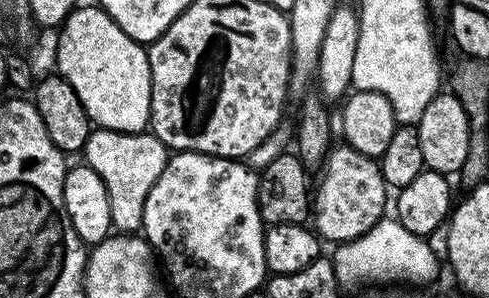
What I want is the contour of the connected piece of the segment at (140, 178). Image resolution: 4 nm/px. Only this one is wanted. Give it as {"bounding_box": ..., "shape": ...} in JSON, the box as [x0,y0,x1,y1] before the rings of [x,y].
{"bounding_box":[83,129,170,233],"shape":[[[92,129],[84,142],[83,162],[101,178],[109,199],[111,226],[120,233],[136,233],[141,230],[142,209],[154,181],[162,177],[170,158],[169,148],[157,135],[137,133],[131,135],[125,131],[105,131]]]}

